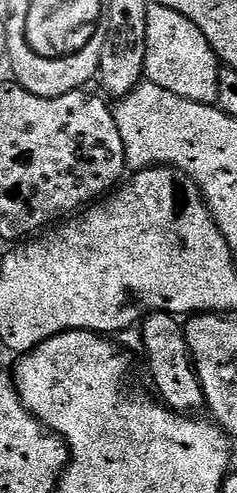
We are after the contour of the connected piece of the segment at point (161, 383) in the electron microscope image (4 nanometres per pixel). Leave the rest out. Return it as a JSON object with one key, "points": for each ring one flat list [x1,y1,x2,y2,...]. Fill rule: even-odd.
{"points":[[168,312,149,313,140,324,142,348,148,354,148,366,159,399,179,414,196,414,205,407,203,388,187,346,185,327,175,318]]}

